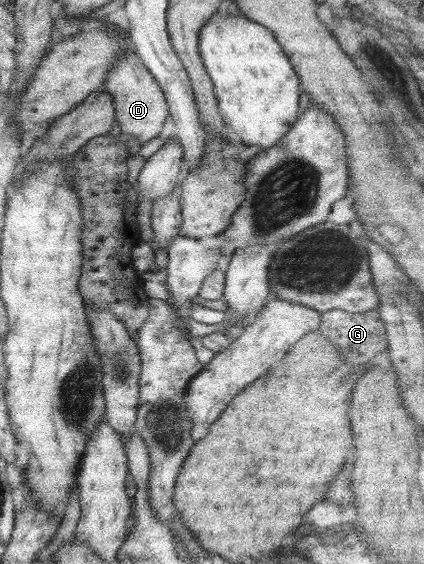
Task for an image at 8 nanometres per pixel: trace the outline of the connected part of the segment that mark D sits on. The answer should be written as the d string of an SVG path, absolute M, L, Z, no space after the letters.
M129 43L117 60L108 68L101 87L102 91L112 98L114 119L122 133L134 137L141 142L141 145L158 136L162 123L168 115L167 105L157 81L136 57Z

